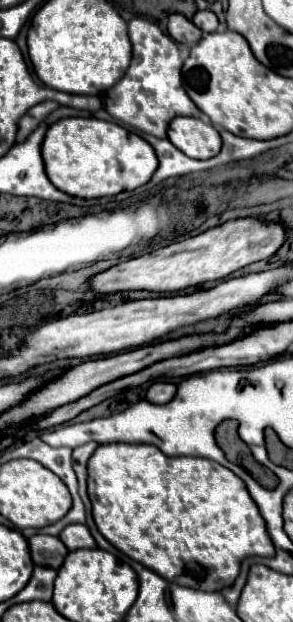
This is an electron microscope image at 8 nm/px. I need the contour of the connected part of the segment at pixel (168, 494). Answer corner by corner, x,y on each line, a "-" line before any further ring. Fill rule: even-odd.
107,443
95,449
87,469
87,491
101,535
171,583
221,591
233,585
245,557
275,555
245,483
217,461
169,457
145,443

